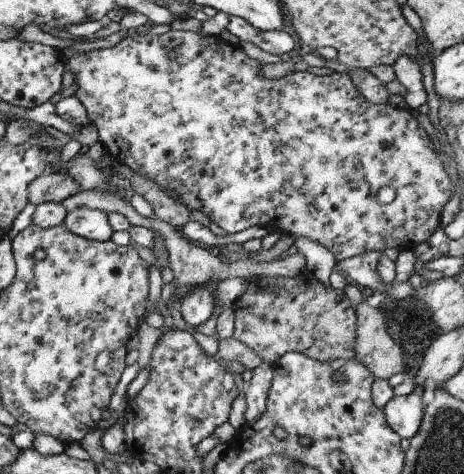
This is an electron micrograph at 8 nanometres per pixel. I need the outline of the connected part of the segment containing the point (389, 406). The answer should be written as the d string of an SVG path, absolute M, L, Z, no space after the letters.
M414 390L408 395L393 395L382 410L389 428L400 438L410 439L417 434L424 413L422 398Z

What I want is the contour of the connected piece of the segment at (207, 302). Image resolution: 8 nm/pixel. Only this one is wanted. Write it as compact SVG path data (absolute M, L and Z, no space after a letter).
M203 285L191 287L191 290L178 300L177 309L179 310L185 324L189 326L199 326L211 316L213 312L213 301Z

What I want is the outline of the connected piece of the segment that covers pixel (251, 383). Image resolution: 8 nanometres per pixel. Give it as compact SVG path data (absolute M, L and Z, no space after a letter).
M261 364L250 370L250 378L245 383L244 396L245 411L243 418L245 423L255 422L265 410L266 398L269 392L269 385L272 379L272 365Z

